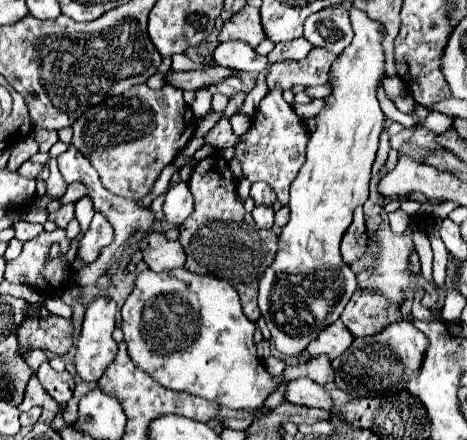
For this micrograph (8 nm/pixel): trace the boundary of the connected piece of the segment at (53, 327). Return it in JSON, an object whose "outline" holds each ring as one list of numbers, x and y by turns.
{"outline":[[49,314,47,318,41,316,27,316,19,330,19,356,29,350,43,350,53,356,63,356,73,346,73,326,71,320]]}

